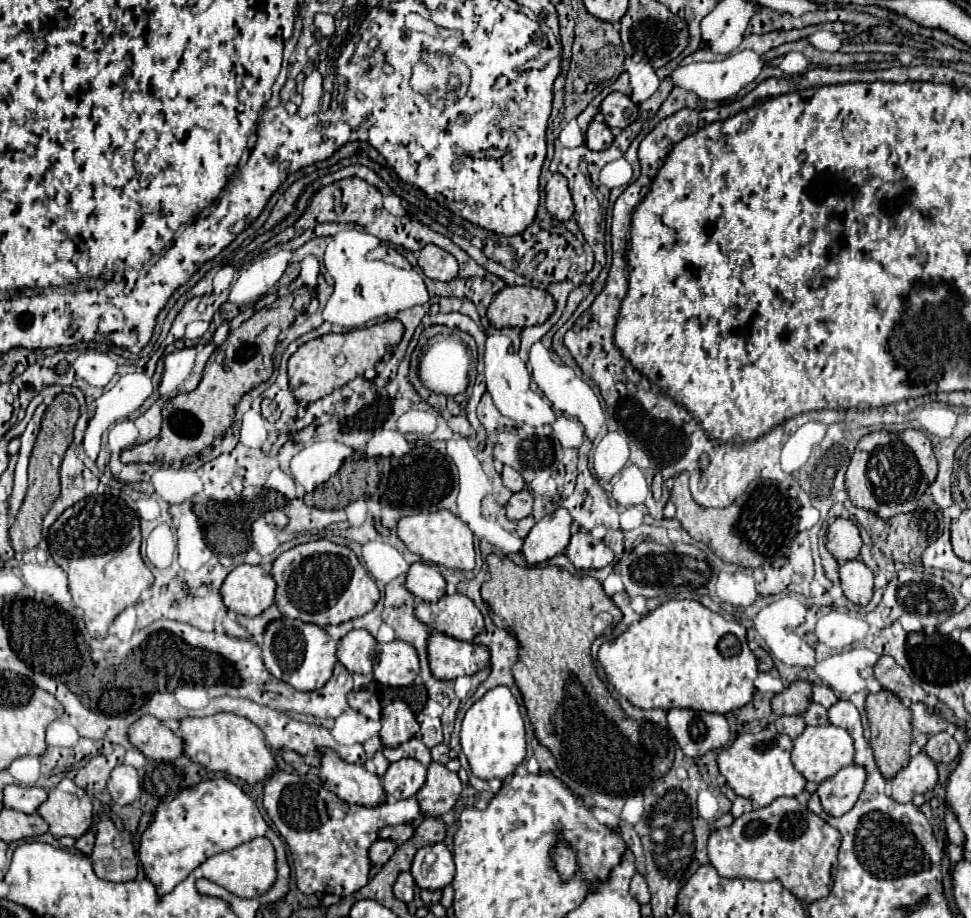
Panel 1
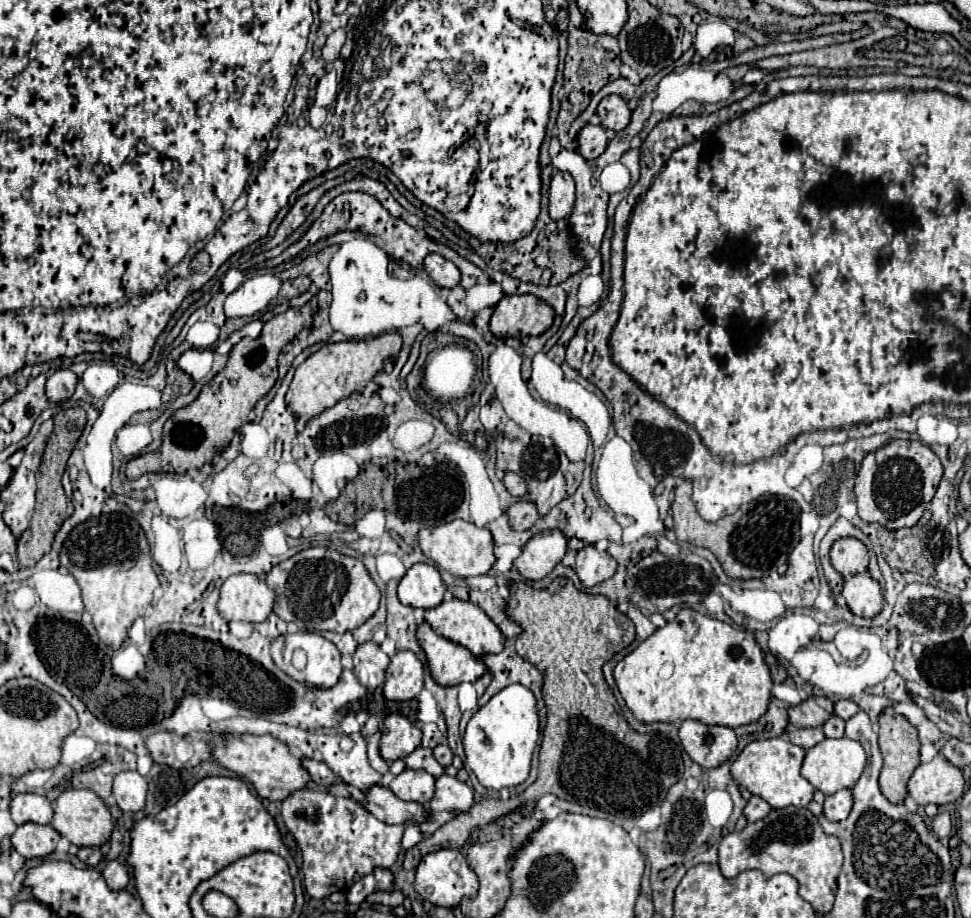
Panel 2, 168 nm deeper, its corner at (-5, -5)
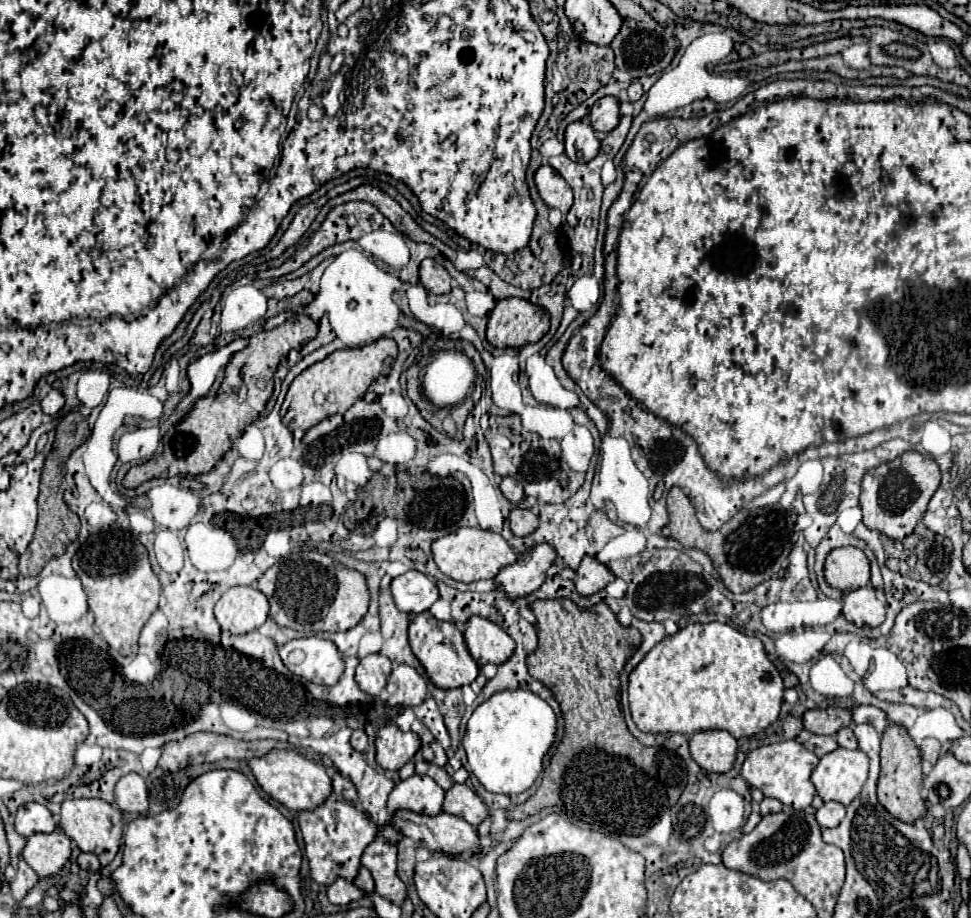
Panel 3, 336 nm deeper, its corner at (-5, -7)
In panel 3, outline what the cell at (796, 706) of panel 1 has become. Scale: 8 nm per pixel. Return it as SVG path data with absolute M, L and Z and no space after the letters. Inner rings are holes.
M835 706L807 710L803 716L803 726L811 734L833 736L835 730L839 730L839 726L849 726L849 724L851 724L851 712L845 708L835 708Z

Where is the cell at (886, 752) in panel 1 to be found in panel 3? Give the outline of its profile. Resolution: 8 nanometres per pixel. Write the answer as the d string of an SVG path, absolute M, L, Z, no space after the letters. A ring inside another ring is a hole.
M889 724L883 732L881 740L881 776L877 786L879 802L885 806L885 810L903 820L903 822L915 822L925 814L925 802L921 800L921 752L917 744L911 740L907 730L903 726Z

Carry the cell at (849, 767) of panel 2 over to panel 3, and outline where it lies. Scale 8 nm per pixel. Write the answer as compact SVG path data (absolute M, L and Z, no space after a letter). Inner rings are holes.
M837 748L825 754L811 774L811 782L817 788L817 794L829 802L841 802L845 806L861 792L869 770L869 758L863 750Z

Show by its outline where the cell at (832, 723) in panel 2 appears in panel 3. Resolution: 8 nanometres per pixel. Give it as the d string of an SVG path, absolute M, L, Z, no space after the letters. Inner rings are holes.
M845 726L845 728L841 728L837 734L835 734L835 740L837 740L837 744L839 746L843 746L843 748L857 748L857 742L855 742L855 734L853 734L853 730L849 728L849 726Z

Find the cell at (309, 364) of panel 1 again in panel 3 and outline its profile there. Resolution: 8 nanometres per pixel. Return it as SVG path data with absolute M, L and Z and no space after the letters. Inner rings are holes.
M379 338L363 348L343 348L329 354L325 360L315 362L307 370L303 370L285 396L281 406L281 418L291 430L309 430L319 424L323 418L345 412L355 400L363 398L369 384L380 375L387 375L393 360L397 358L397 346L391 338Z

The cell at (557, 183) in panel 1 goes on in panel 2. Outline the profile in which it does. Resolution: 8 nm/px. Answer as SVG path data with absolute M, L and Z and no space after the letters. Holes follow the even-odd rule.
M553 172L549 184L549 214L553 220L567 218L575 204L575 182L569 172Z

